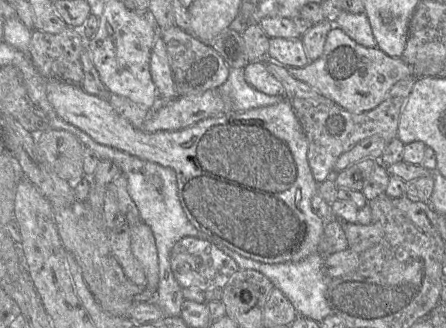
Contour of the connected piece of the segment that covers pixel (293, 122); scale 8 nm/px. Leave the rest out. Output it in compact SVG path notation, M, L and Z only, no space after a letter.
M48 79L46 93L55 112L64 121L83 130L96 142L174 169L179 200L188 220L215 242L243 257L269 264L299 262L319 252L326 223L311 206L319 184L310 169L308 140L291 100L205 118L180 130L145 132L119 115L108 99L87 93L81 85Z

